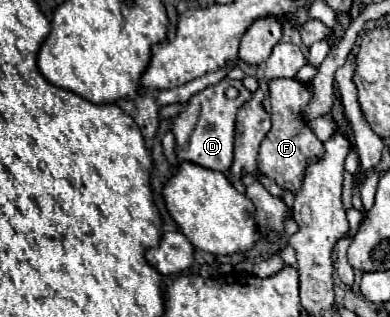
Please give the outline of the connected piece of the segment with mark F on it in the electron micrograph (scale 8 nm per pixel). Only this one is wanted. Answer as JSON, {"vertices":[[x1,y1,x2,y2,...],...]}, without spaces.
{"vertices":[[271,79,269,81,269,101,271,101,271,121,273,127,267,133,259,149,259,173,271,177,281,189,297,193,301,187,301,177,305,175,305,165,321,157,321,141,309,129,303,119,303,111,311,101,311,87,297,79]]}

